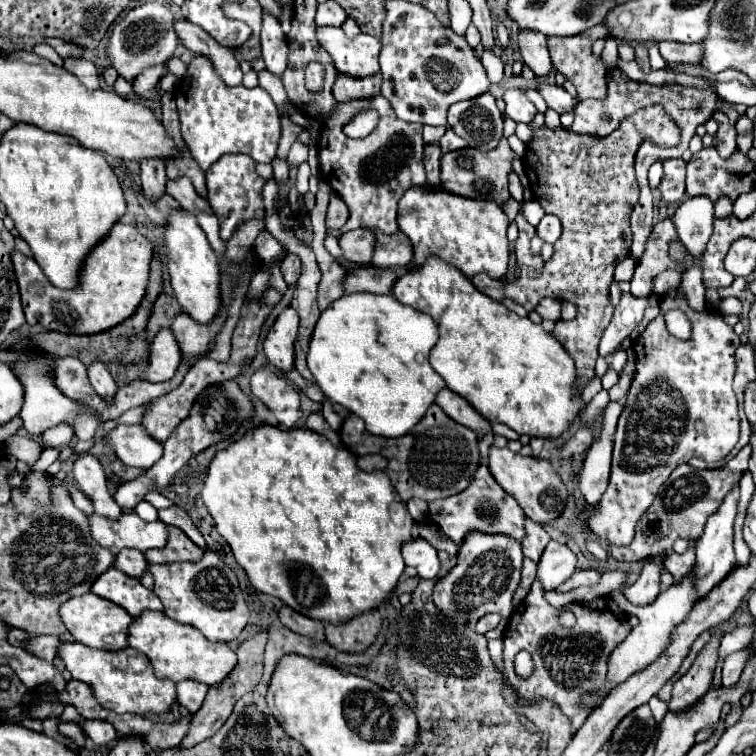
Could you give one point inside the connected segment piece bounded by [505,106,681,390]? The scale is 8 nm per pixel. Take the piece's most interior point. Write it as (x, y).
(586, 182)

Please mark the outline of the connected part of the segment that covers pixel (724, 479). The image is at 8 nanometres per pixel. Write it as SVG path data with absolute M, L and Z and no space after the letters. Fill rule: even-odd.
M747 444L735 458L731 458L723 468L719 470L697 470L689 464L679 464L669 480L661 486L653 506L641 516L635 528L635 538L629 546L609 546L609 552L615 560L619 562L637 562L647 556L657 556L657 554L667 554L665 558L665 568L673 574L675 584L681 582L689 570L695 564L695 542L703 534L707 518L719 510L719 502L727 496L727 490L731 486L737 486L741 476L747 472L747 462L751 456L751 444ZM677 538L685 538L691 542L691 550L685 556L677 556L673 552L673 542Z

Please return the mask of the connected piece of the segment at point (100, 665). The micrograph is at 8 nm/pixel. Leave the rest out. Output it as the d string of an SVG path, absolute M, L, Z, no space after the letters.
M73 642L73 644L61 644L59 656L63 658L67 670L73 674L73 680L85 682L93 690L95 700L103 708L113 710L117 714L125 714L125 712L141 714L141 716L145 716L149 712L163 714L163 712L169 712L173 708L173 704L177 702L175 684L171 680L155 678L149 662L145 664L145 670L141 670L141 672L135 672L129 666L127 660L131 656L147 660L139 650L125 648L125 650L119 650L119 652L107 652L107 650L93 650L93 648L79 644L79 642Z

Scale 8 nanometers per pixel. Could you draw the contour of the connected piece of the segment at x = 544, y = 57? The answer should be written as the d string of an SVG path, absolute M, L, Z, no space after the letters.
M519 32L519 50L525 66L529 66L535 76L547 76L553 70L547 50L547 36L541 32Z

